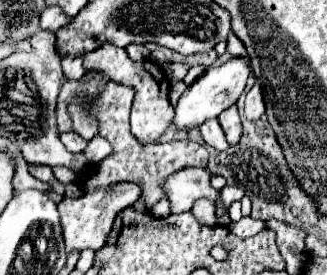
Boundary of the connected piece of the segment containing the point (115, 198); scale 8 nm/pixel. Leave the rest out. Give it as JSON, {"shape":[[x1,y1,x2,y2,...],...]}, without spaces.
{"shape":[[118,184,116,188,108,188,108,190,92,190,82,198,64,198,58,204,58,212,60,212,60,222,62,222,62,230,64,230,64,240,66,240,66,252,82,252,86,248,90,250,98,250,104,246,106,236,112,230,112,222,118,210,122,210,124,206,132,204,134,200,138,200,140,196,140,188,136,184]]}

